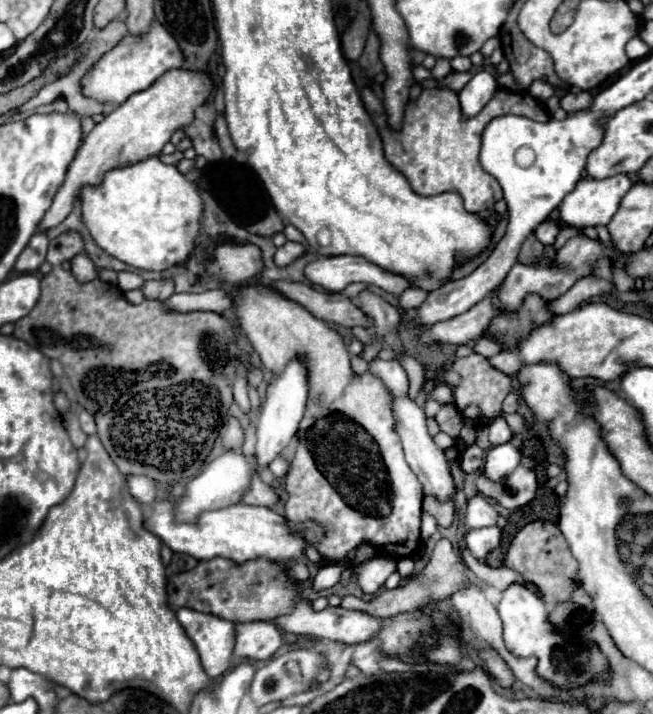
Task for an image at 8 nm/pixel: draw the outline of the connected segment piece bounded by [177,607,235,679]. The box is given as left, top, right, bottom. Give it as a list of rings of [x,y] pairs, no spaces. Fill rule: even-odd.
[[[187,607],[177,611],[177,619],[197,647],[205,673],[213,679],[223,677],[231,669],[235,625],[217,615],[199,613]]]

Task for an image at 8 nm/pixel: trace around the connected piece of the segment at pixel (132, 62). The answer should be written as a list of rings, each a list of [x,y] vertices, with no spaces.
[[[153,21],[151,31],[145,37],[139,39],[127,35],[115,49],[105,53],[95,63],[95,67],[83,77],[83,93],[97,101],[119,105],[127,101],[133,93],[149,89],[169,69],[179,69],[179,67],[183,67],[183,53],[181,47],[177,45],[177,39],[159,21]]]

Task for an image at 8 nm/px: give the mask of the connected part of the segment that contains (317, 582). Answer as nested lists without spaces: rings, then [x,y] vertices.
[[[345,561],[321,565],[319,573],[317,573],[315,579],[313,579],[315,589],[317,589],[317,591],[323,591],[323,589],[331,589],[333,585],[337,585],[339,579],[341,579],[341,573],[343,573],[347,567],[349,567],[349,563],[345,563]]]

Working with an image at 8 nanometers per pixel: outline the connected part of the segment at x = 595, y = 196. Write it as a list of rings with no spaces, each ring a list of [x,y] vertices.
[[[615,175],[615,177],[607,177],[607,179],[581,179],[577,183],[577,187],[573,189],[573,193],[569,193],[569,197],[565,197],[565,201],[559,207],[559,219],[561,223],[575,227],[575,229],[585,229],[585,227],[599,227],[599,225],[607,225],[611,221],[611,217],[615,215],[615,211],[619,209],[619,201],[621,197],[631,189],[631,177],[629,175]]]

